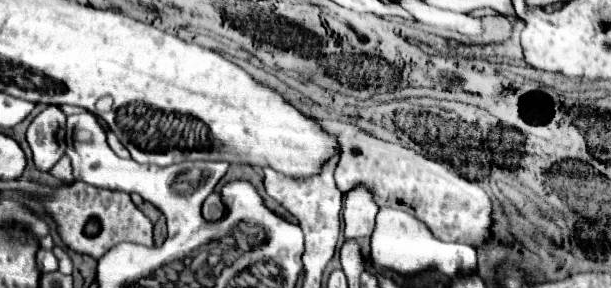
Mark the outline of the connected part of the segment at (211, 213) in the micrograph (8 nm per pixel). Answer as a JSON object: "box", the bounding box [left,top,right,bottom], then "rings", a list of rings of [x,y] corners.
{"box":[203,194,225,222],"rings":[[[211,194],[211,196],[203,202],[203,216],[205,216],[205,220],[215,222],[217,218],[223,218],[223,214],[225,214],[225,206],[223,206],[219,194]]]}

